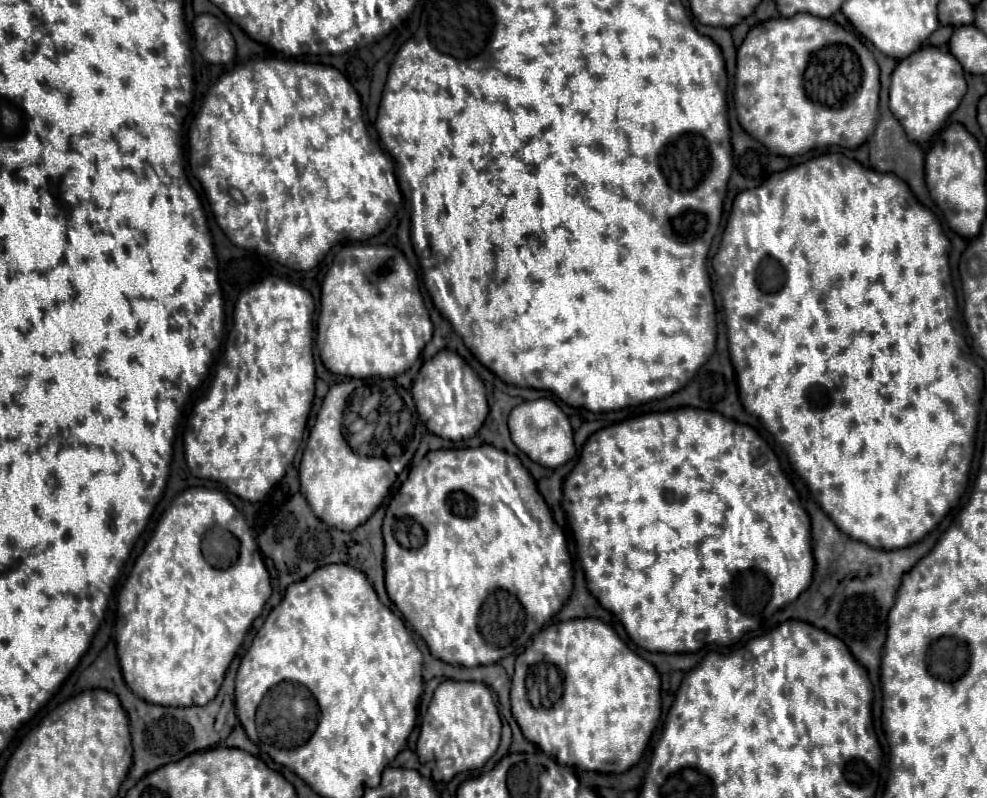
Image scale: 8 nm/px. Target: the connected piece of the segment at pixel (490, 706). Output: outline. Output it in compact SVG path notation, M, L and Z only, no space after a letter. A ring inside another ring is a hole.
M442 682L428 706L420 726L418 758L422 764L434 762L432 778L436 782L450 782L456 774L482 768L498 750L502 722L490 690L482 682Z

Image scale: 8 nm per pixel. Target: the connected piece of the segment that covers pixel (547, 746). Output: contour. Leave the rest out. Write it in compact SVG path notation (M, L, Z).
M596 618L552 624L538 634L532 642L532 650L536 656L522 656L516 660L510 688L512 714L524 738L564 766L602 774L620 774L634 766L660 718L660 676L656 668L634 654L618 638L614 628Z

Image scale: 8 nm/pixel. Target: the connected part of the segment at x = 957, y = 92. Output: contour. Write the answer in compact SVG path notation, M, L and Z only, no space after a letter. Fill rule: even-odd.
M926 46L910 54L910 58L898 62L896 70L892 72L890 110L902 124L910 142L926 144L946 126L948 116L958 108L960 100L966 94L966 88L968 86L960 62L950 52Z

